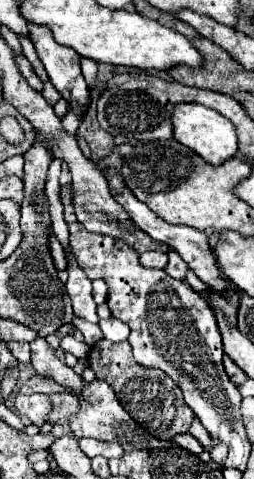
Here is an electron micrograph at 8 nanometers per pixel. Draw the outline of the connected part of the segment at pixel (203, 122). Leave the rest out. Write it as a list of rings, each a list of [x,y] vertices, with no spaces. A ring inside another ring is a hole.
[[[178,103],[172,111],[172,127],[174,127],[174,139],[198,153],[206,163],[220,165],[234,157],[238,149],[236,131],[234,125],[228,119],[222,119],[222,115],[216,115],[216,111],[210,111],[208,107],[194,105],[194,103]]]

